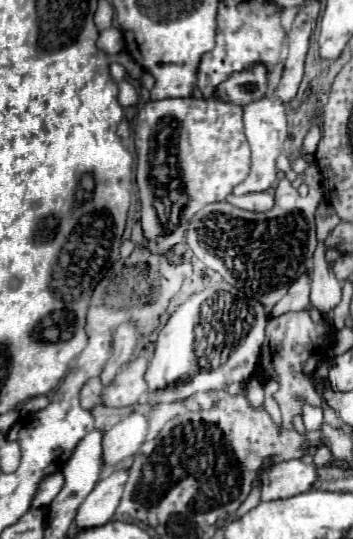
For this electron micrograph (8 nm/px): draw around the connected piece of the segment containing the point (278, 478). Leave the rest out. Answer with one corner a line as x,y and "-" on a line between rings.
288,460
262,474
262,500
290,498
308,492
318,480
316,466
302,460

